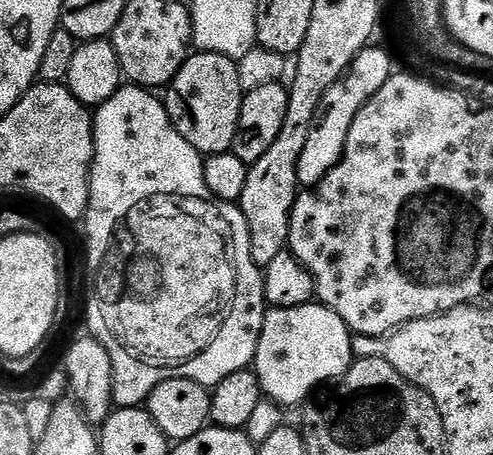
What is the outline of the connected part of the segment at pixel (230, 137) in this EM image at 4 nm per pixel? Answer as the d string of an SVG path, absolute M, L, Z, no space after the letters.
M190 53L175 80L164 91L163 101L179 136L183 136L183 140L203 156L230 153L233 141L237 139L243 97L237 66L238 63L227 56Z

